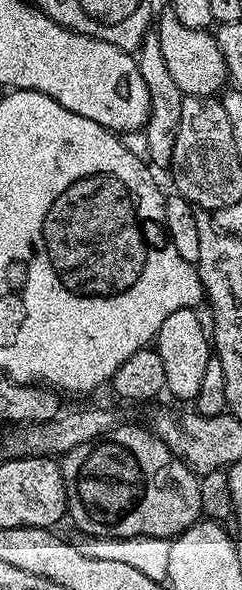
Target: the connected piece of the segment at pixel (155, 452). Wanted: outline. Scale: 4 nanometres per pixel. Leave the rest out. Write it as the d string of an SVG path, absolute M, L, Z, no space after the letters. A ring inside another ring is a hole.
M123 425L111 430L104 437L81 443L62 454L61 468L67 492L67 511L78 532L89 537L165 537L174 539L200 520L201 487L199 477L185 463L181 463L161 443L150 428L138 429Z

